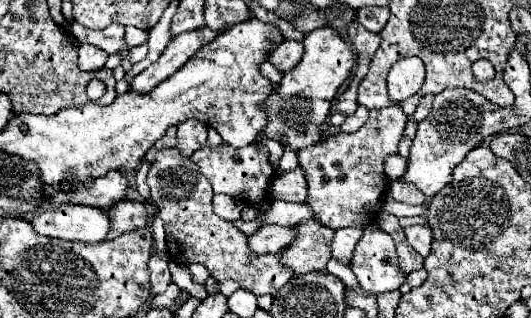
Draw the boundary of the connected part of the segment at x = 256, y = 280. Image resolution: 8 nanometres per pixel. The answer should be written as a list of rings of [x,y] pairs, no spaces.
[[[165,148],[155,154],[147,184],[151,190],[151,198],[161,210],[167,232],[167,250],[175,262],[201,262],[207,266],[213,278],[237,280],[241,288],[253,292],[255,296],[277,294],[279,288],[289,282],[291,270],[281,264],[279,254],[251,254],[247,248],[247,236],[233,228],[231,222],[215,216],[211,208],[213,190],[209,180],[199,172],[197,164],[193,164],[189,158],[183,158],[177,148]]]

